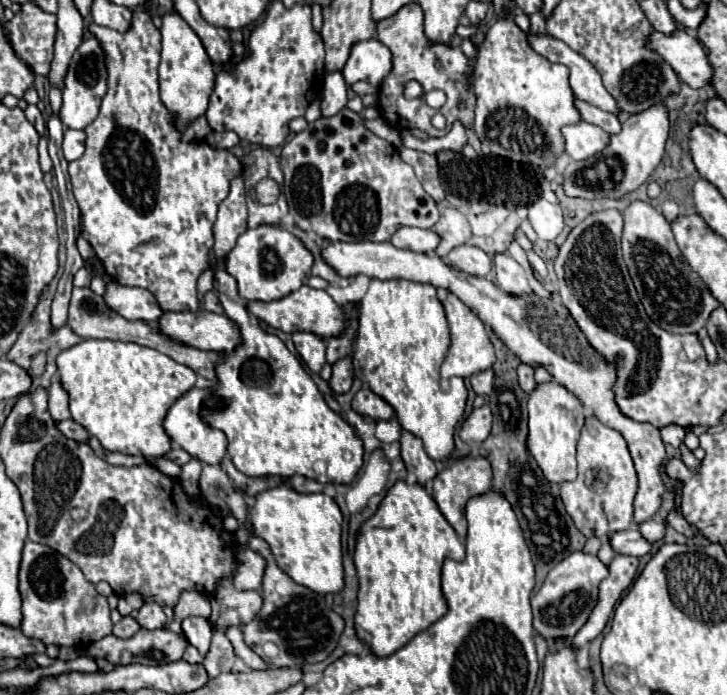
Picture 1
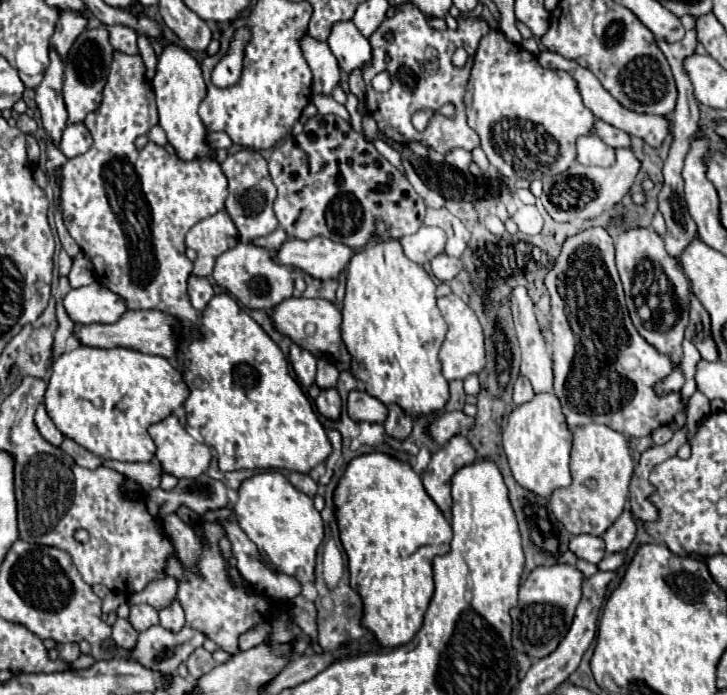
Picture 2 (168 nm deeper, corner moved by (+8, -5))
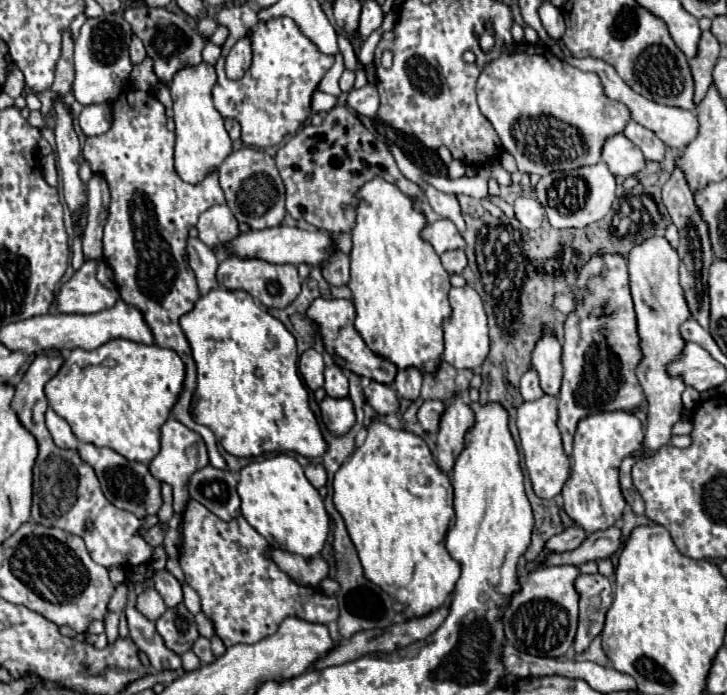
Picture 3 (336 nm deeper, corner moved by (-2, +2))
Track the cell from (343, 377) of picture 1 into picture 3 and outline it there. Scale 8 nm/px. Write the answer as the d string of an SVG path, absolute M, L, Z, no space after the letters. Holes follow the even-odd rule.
M325 398L321 404L321 420L327 426L327 430L335 436L343 436L347 434L353 424L355 424L355 412L353 412L353 402L351 398Z

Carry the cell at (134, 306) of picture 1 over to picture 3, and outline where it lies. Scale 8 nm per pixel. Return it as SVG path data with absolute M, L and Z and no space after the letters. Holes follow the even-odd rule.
M85 260L83 266L71 276L69 282L61 286L55 294L59 312L65 314L95 314L105 308L111 308L119 300L117 290L107 290L95 278L97 262Z

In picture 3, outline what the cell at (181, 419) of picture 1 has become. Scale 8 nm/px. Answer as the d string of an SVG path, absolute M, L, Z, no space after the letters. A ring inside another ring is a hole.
M169 418L163 428L161 428L161 450L159 454L151 460L149 464L149 472L169 484L173 488L173 510L177 514L181 514L187 506L187 500L189 500L189 492L187 492L187 480L199 470L199 468L205 468L209 464L209 456L207 456L207 448L205 448L205 442L203 438L189 430L187 426L183 426L181 422L177 422L175 418Z

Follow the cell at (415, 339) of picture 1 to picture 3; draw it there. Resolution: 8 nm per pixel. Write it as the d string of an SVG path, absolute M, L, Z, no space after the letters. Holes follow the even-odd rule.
M375 176L357 192L359 208L355 218L355 228L351 230L353 248L351 248L351 278L349 288L353 292L353 304L357 310L355 328L367 342L367 346L391 360L399 370L409 366L421 368L423 372L435 372L443 354L443 328L441 322L451 314L447 292L451 288L449 274L441 266L439 256L421 238L421 230L427 226L425 214L415 206L411 196L399 192L395 184L385 182L381 176Z

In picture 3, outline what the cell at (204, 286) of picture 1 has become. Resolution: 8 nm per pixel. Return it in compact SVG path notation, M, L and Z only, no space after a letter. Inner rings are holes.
M217 204L199 216L197 230L199 230L199 238L209 248L213 248L215 252L221 254L221 250L217 250L217 246L235 238L239 234L239 224L225 204Z

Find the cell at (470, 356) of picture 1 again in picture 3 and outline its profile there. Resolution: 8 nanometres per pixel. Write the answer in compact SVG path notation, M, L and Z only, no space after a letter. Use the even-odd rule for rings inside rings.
M471 286L451 288L449 302L451 302L451 316L447 318L447 324L443 324L443 332L445 332L443 360L449 362L455 368L475 370L475 368L479 368L483 364L483 360L489 354L487 316L485 316L485 310L483 310L483 302L481 302L479 294Z

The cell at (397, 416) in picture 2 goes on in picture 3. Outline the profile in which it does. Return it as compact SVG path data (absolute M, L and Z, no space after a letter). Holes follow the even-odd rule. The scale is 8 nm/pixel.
M405 368L403 372L397 374L393 386L397 388L397 394L399 394L401 398L417 400L417 398L419 398L421 384L423 384L423 374L419 372L419 368Z

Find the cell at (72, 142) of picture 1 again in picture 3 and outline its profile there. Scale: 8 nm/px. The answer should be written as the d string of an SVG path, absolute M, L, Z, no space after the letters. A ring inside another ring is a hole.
M91 104L85 106L79 114L79 124L85 136L99 136L111 128L111 106L109 104Z

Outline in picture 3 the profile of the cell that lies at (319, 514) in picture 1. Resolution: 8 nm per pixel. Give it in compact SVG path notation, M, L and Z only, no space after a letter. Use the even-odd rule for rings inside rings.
M277 454L265 460L255 460L247 466L241 468L239 472L239 484L237 484L237 494L241 498L241 514L243 518L273 546L281 550L289 550L293 554L301 554L303 558L313 558L321 552L327 534L329 534L329 516L325 512L323 500L319 492L309 484L309 480L303 474L301 464L289 456L289 454Z

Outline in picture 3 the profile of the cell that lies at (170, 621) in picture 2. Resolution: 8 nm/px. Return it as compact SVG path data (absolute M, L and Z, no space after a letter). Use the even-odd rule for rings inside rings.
M157 570L153 572L153 576L149 578L153 582L153 588L163 596L165 604L169 608L177 606L179 602L183 602L183 592L181 592L181 584L167 572L167 570Z

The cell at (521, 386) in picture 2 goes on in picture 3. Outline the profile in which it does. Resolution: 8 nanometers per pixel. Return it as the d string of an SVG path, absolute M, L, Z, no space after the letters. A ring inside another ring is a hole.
M527 370L521 376L521 396L523 400L537 400L539 396L543 396L543 390L539 386L539 376L535 370Z

